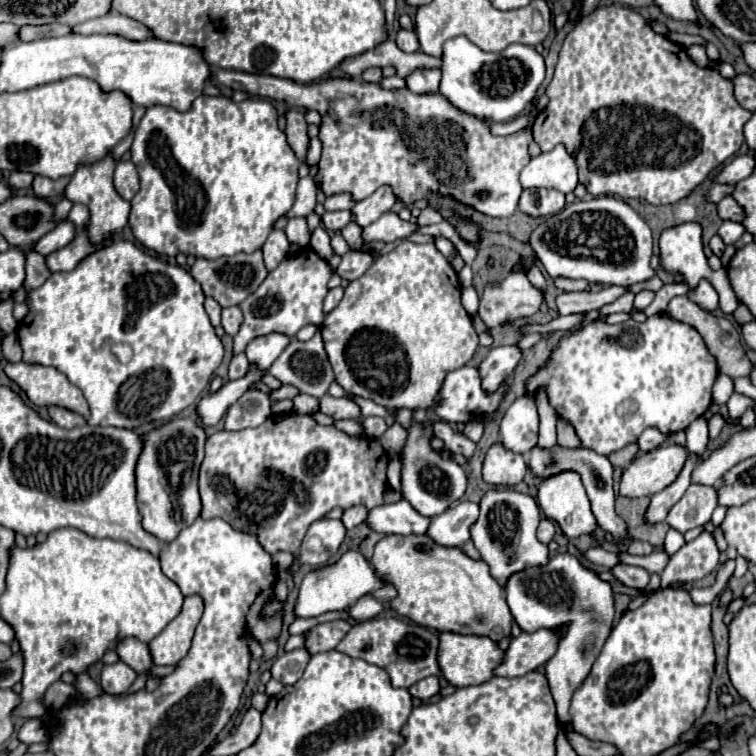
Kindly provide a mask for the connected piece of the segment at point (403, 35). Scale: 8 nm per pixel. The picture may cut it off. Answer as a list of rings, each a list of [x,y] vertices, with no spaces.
[[[398,30],[398,36],[396,36],[396,42],[398,42],[398,48],[404,50],[404,52],[418,52],[420,50],[420,42],[418,42],[418,36],[410,30]]]

